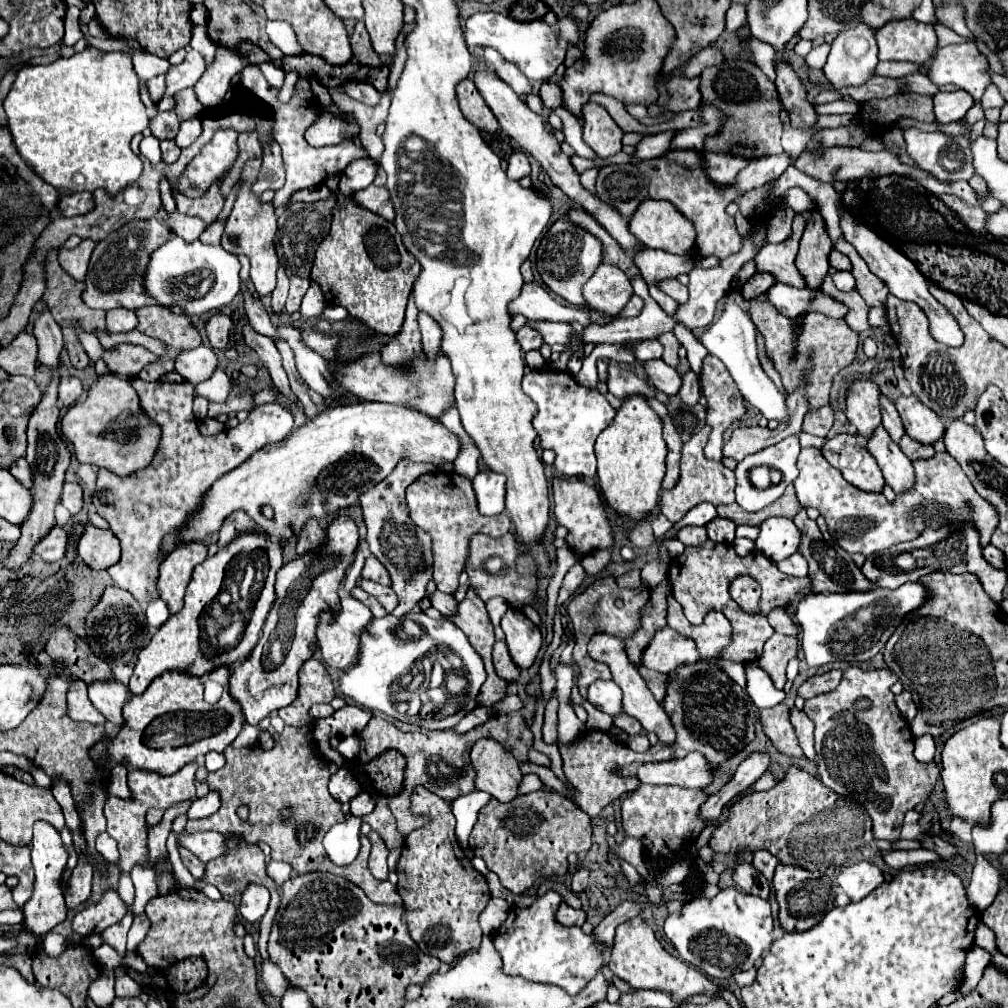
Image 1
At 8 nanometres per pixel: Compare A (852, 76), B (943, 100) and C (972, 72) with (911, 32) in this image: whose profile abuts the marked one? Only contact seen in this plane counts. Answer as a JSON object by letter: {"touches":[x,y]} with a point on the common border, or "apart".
{"A":{"touches":[876,45]},"B":"apart","C":{"touches":[932,56]}}

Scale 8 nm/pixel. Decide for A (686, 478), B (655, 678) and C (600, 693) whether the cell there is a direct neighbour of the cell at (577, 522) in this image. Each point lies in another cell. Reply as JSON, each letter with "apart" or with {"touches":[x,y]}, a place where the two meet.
{"A":"apart","B":"apart","C":"apart"}

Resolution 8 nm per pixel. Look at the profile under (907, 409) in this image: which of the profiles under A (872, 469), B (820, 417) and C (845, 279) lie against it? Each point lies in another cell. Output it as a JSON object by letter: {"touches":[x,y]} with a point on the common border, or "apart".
{"A":"apart","B":"apart","C":"apart"}

